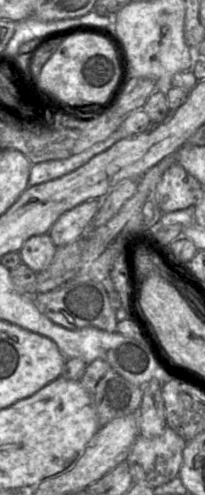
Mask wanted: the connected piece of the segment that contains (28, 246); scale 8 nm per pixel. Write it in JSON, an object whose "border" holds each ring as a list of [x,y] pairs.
{"border":[[[48,234],[29,238],[19,250],[22,263],[34,272],[45,269],[52,261],[57,247]]]}

